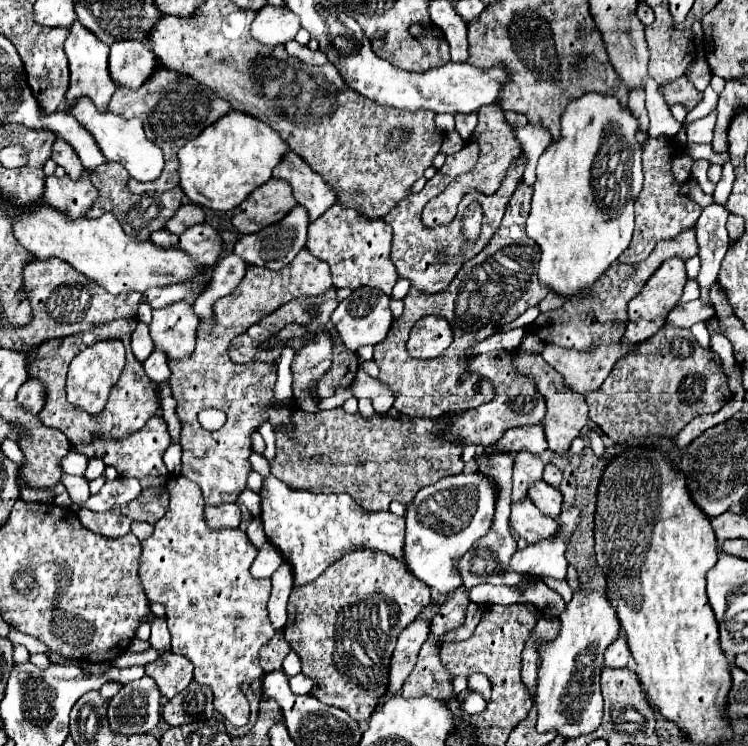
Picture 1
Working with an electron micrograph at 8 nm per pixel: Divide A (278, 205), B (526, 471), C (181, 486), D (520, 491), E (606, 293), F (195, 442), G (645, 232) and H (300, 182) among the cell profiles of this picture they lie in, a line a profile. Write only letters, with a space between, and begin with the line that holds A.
A
B D
C
E
F
G
H

